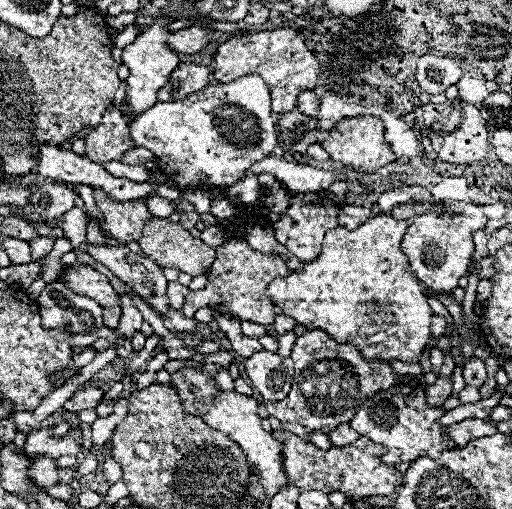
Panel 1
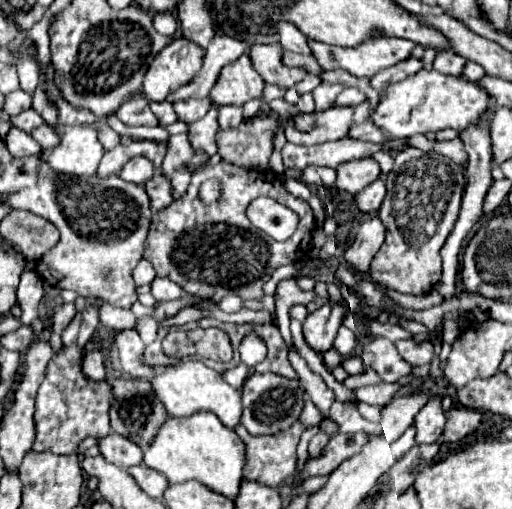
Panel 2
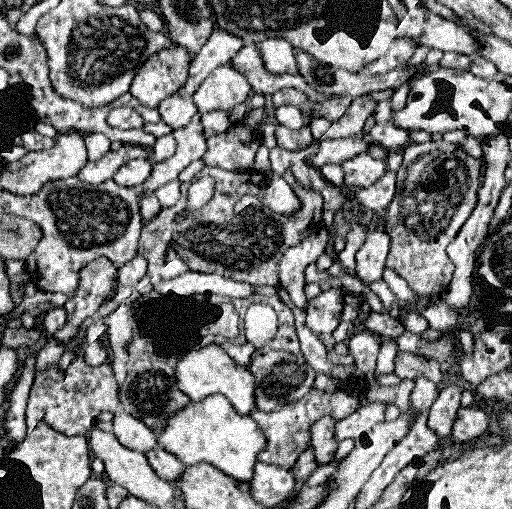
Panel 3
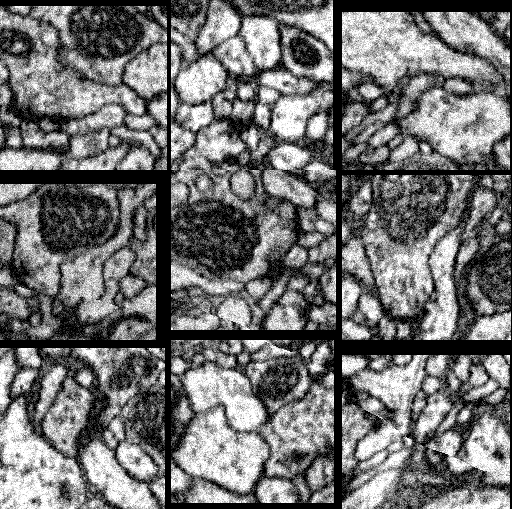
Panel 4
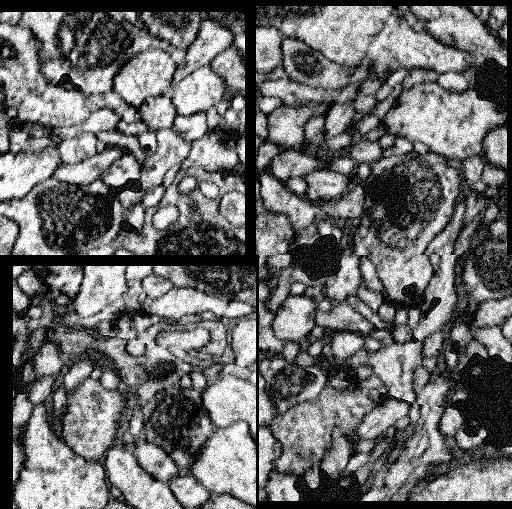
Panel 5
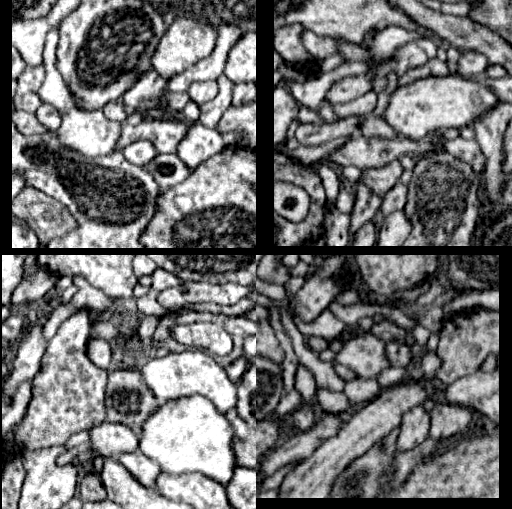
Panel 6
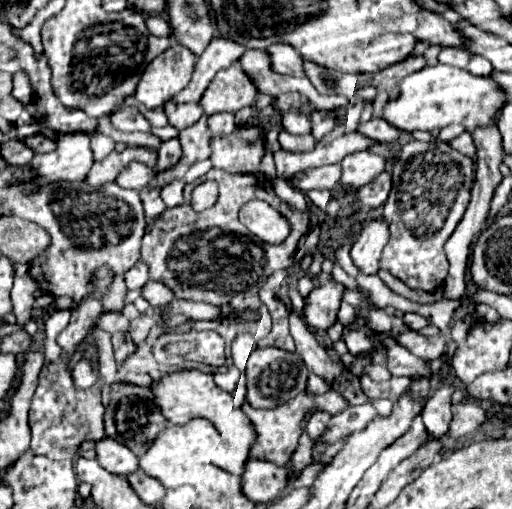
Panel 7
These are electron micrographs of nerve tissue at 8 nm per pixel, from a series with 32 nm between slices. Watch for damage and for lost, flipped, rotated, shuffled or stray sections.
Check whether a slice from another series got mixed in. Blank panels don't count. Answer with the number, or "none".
1

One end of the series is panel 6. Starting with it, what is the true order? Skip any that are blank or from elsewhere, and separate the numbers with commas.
6, 2, 7, 3, 5, 4

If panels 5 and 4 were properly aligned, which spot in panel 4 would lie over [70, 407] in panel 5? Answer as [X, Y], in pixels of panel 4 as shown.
[48, 405]

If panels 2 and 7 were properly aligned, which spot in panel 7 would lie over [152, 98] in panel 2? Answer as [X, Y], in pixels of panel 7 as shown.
[145, 103]

